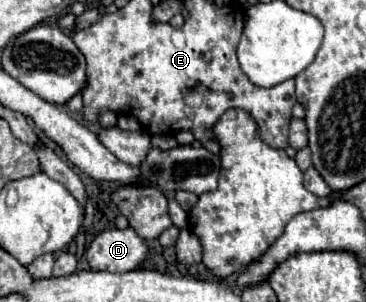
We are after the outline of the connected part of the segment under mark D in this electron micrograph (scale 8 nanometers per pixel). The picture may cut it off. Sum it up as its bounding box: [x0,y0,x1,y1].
[86,228,148,272]

